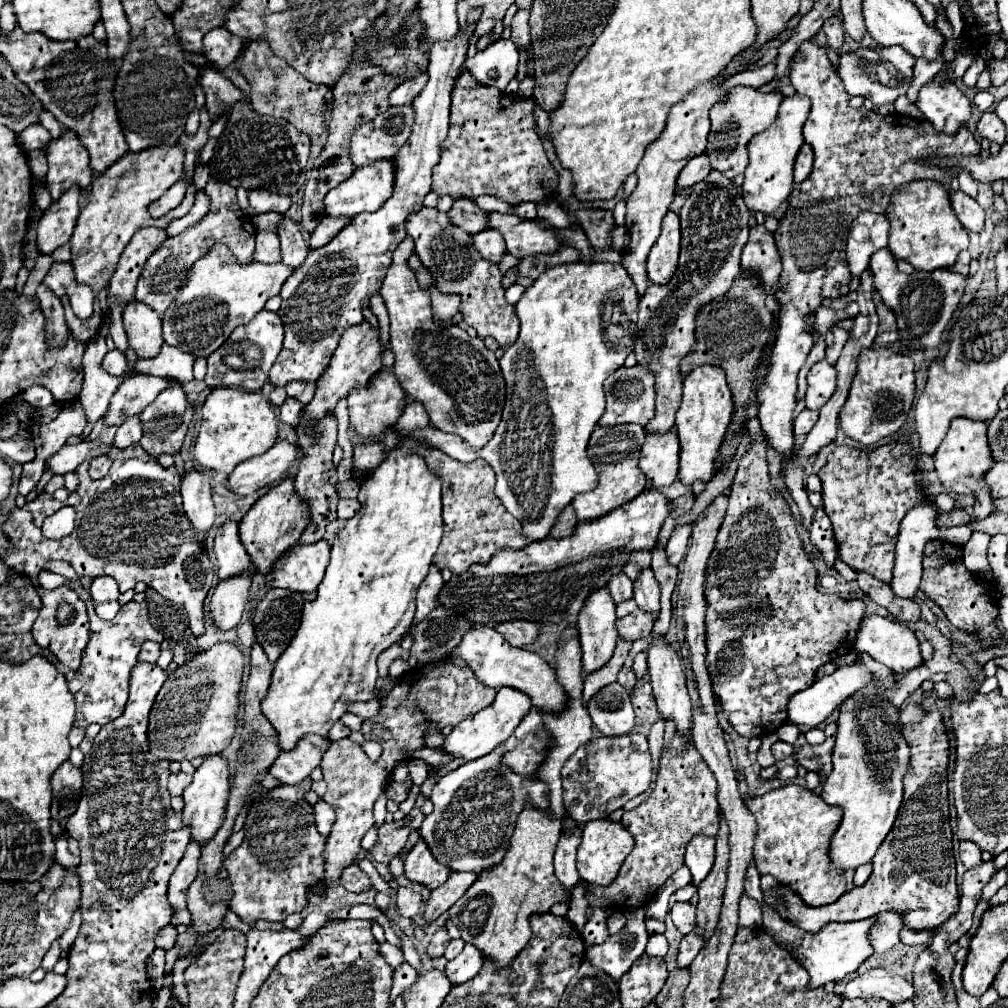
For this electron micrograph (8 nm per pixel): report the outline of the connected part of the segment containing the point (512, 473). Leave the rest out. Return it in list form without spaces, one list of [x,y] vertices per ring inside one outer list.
[[[571,262],[547,268],[529,288],[525,288],[521,300],[515,304],[515,312],[521,320],[521,332],[499,358],[501,372],[507,384],[507,400],[503,406],[503,418],[493,438],[480,450],[470,447],[459,436],[439,432],[429,426],[415,436],[431,442],[451,458],[469,463],[477,458],[487,460],[497,472],[497,496],[505,508],[519,518],[529,542],[543,540],[557,514],[579,492],[589,492],[597,486],[597,474],[587,458],[587,442],[595,430],[599,418],[605,412],[603,382],[609,374],[623,366],[627,354],[635,346],[637,336],[637,288],[623,272],[621,264],[611,262]]]

